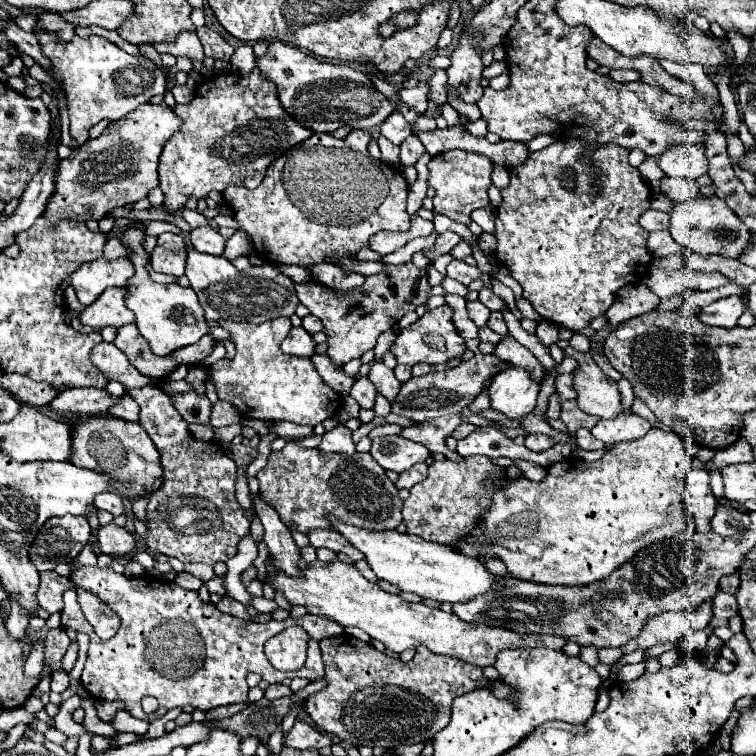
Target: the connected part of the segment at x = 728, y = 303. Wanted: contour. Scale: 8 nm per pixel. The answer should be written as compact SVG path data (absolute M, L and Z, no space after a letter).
M741 296L721 298L709 306L699 310L699 320L707 326L721 326L721 328L735 328L739 316L745 312L745 300Z

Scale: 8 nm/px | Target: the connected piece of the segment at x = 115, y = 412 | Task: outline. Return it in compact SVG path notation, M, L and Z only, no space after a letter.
M123 394L121 400L119 400L115 406L111 406L105 414L107 414L107 416L113 416L113 418L127 420L127 422L137 422L137 420L139 420L139 418L137 418L137 414L139 414L137 408L139 408L139 406L135 404L135 400L133 400L129 394Z

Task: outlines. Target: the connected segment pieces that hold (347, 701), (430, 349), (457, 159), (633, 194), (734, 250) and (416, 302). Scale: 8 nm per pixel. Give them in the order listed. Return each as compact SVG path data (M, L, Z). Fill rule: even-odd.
M349 634L325 638L319 642L319 646L321 646L325 678L329 686L321 692L311 694L305 702L305 710L317 726L321 726L323 730L339 736L341 740L353 746L371 746L371 748L387 750L401 744L427 742L449 724L451 704L457 696L487 684L479 666L453 660L451 656L435 656L427 652L427 648L419 648L411 662L401 662L397 658L385 656L385 652L379 652L371 644L361 642Z
M441 306L441 308L433 308L427 310L421 318L417 318L417 322L413 322L411 326L403 328L397 336L397 340L391 346L391 352L395 354L397 362L401 364L447 364L453 358L461 358L465 352L465 340L459 336L459 332L453 326L451 320L451 308L449 306Z
M449 150L449 152L433 156L427 166L429 166L427 184L435 188L433 210L437 214L443 214L443 216L455 220L455 222L469 226L471 224L471 212L489 204L487 190L493 184L491 182L493 162L487 156L479 156L479 154L473 154L473 152Z
M559 140L539 152L531 152L523 164L509 170L511 182L507 190L501 190L503 202L495 218L495 256L509 268L511 276L525 290L523 298L529 300L543 318L571 330L581 330L589 326L591 318L605 314L619 288L639 282L647 274L651 264L651 254L647 250L649 232L643 230L637 220L649 208L651 190L643 182L641 172L629 164L629 152L625 148L609 144L595 152L595 164L603 168L603 190L595 194L591 192L591 172L585 172L587 164L579 164L575 156L579 156L579 144L573 140ZM567 170L579 170L575 188L565 188L561 180Z
M697 194L693 200L677 204L671 212L671 236L687 250L699 252L701 256L723 254L727 258L737 258L751 238L747 226L737 218L737 214L727 206L727 202L719 196L703 196Z
M413 262L401 266L387 266L385 272L367 276L363 286L353 288L351 298L339 298L333 290L321 286L315 280L295 286L301 304L305 304L317 318L321 318L325 326L323 332L327 334L327 344L329 344L327 356L335 366L343 366L349 360L361 358L365 352L373 350L377 336L381 332L393 328L405 312L415 310L429 298L427 272L417 270Z

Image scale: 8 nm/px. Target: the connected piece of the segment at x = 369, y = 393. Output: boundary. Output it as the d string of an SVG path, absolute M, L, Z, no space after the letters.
M357 376L357 378L355 378L355 384L351 386L351 392L349 392L349 396L355 398L361 408L373 408L373 404L375 404L375 394L377 394L377 390L375 390L375 386L367 380L367 376Z

